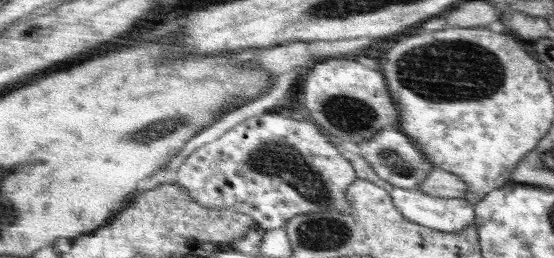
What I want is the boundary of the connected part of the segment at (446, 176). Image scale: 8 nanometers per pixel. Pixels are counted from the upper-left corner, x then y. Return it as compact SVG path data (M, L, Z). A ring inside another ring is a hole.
M441 168L431 170L431 175L419 187L414 188L430 197L460 198L465 200L468 195L466 181L454 173Z

